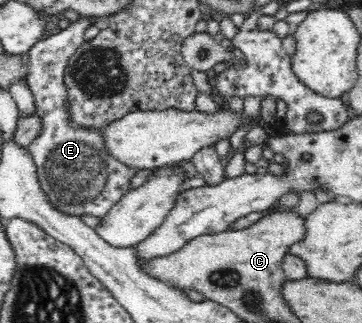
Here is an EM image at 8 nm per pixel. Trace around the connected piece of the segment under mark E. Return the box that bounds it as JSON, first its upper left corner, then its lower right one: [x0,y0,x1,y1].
[26,16,136,220]

